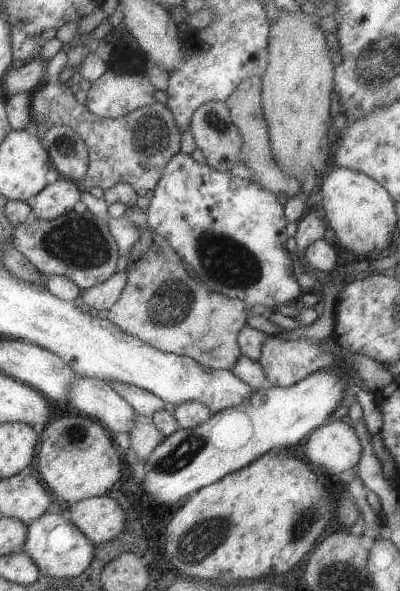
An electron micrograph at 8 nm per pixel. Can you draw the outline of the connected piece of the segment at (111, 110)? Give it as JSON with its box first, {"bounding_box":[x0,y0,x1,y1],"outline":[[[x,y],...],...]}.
{"bounding_box":[85,71,153,119],"outline":[[[105,71],[101,79],[91,83],[85,107],[101,119],[119,119],[153,103],[153,85],[145,75]]]}

